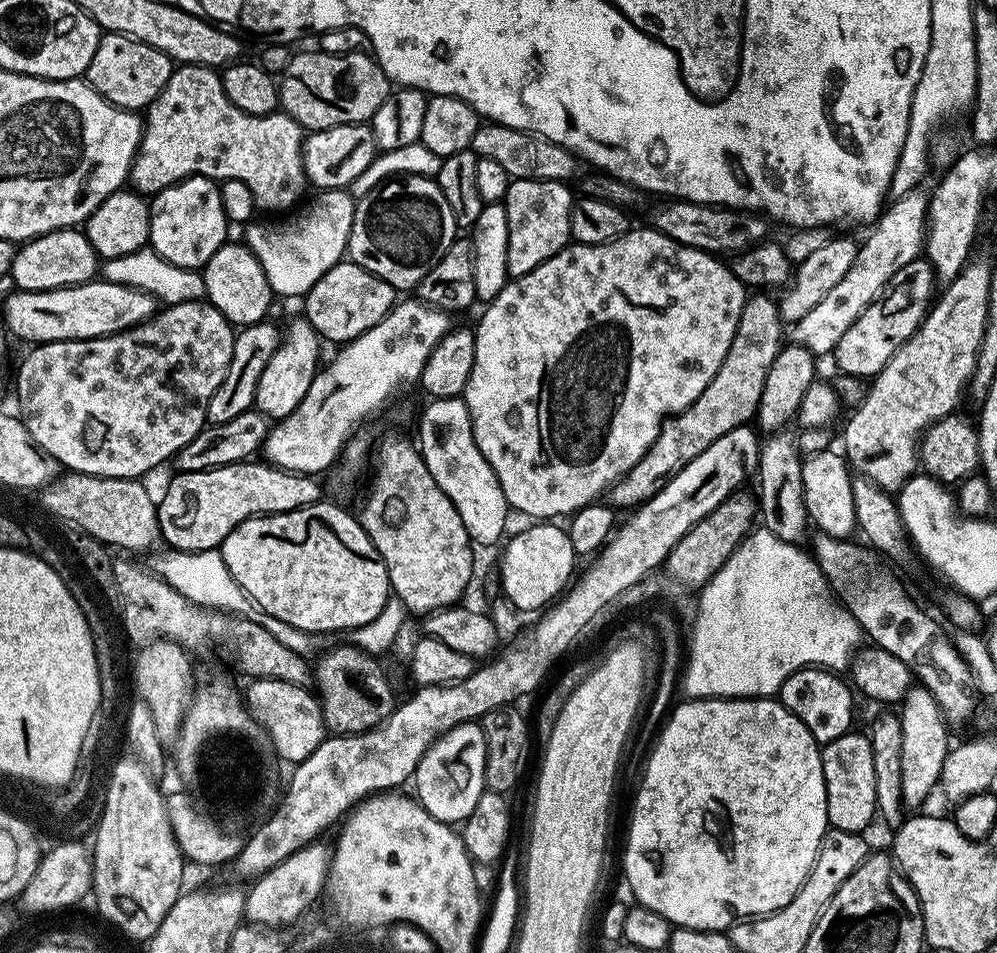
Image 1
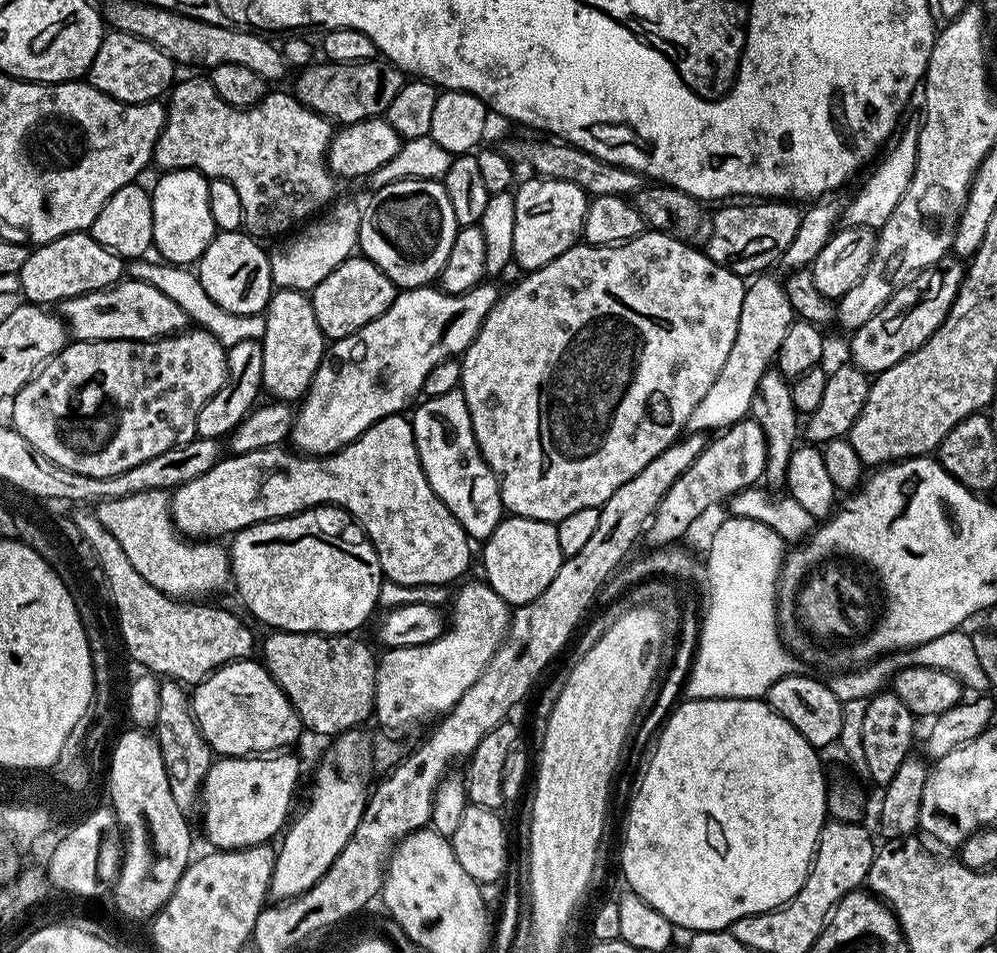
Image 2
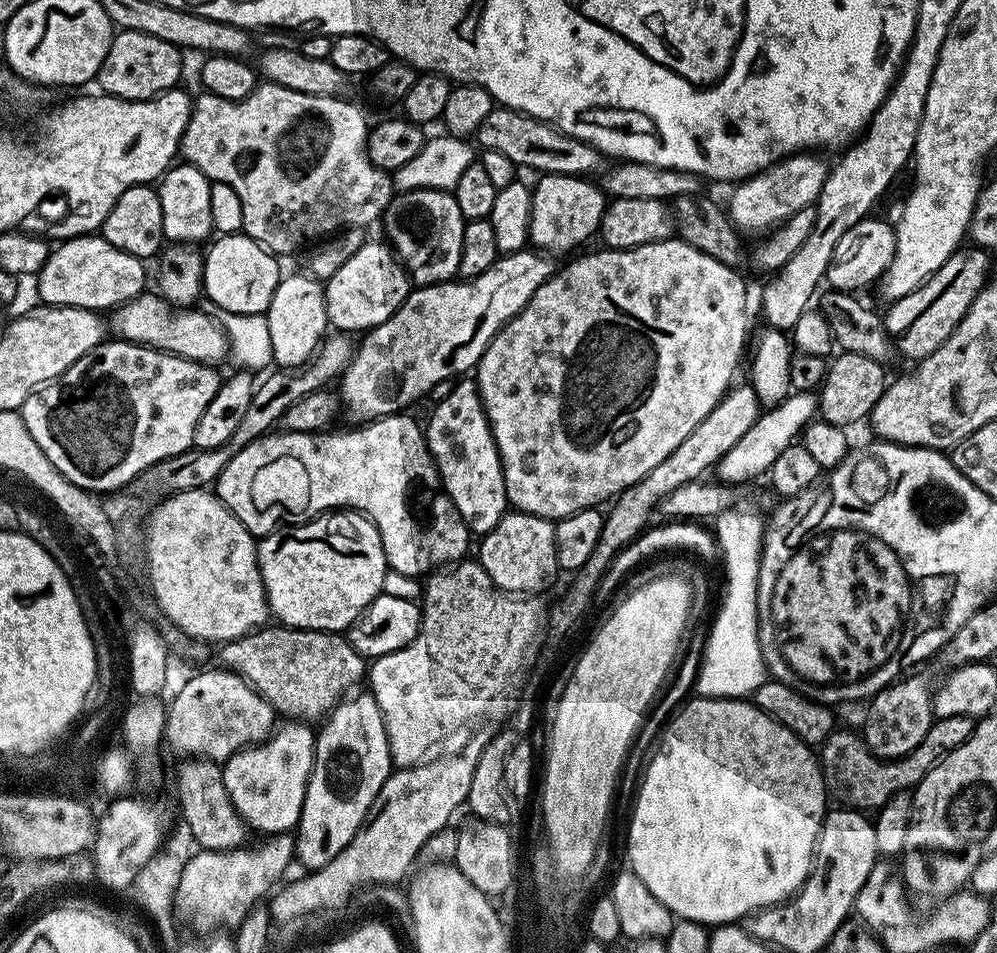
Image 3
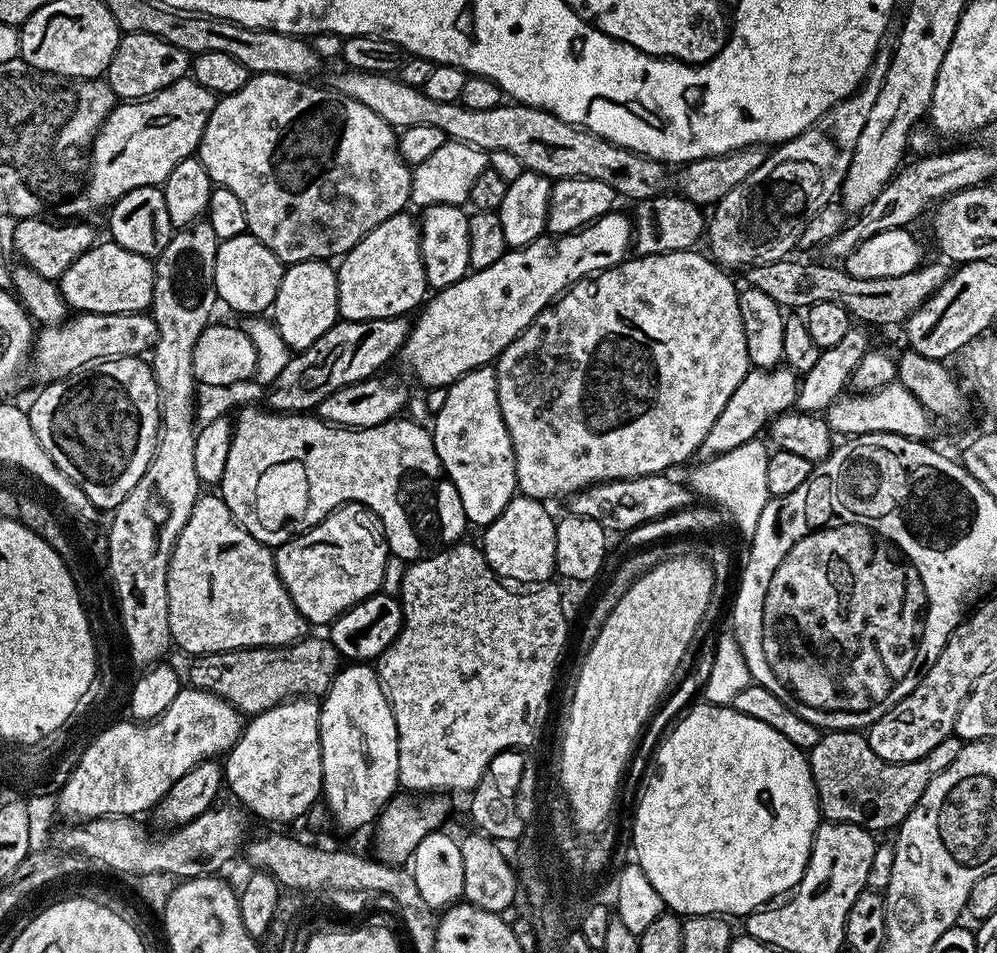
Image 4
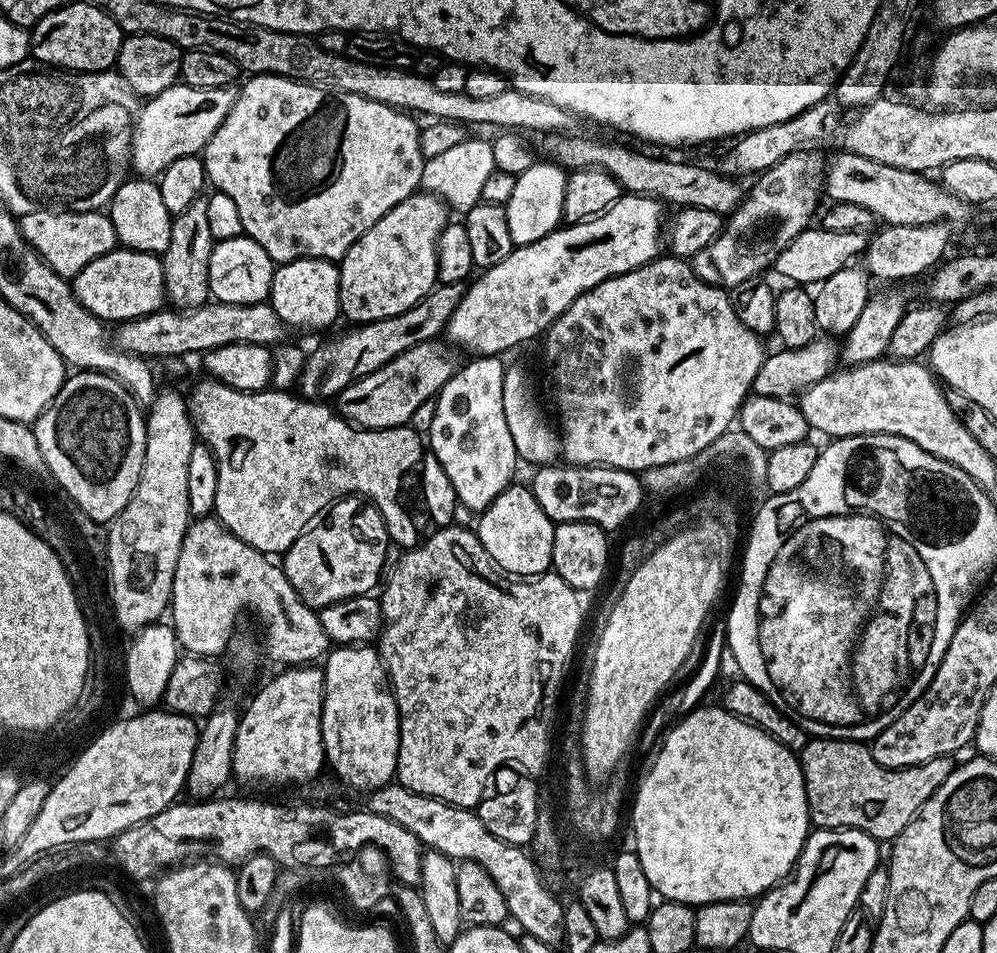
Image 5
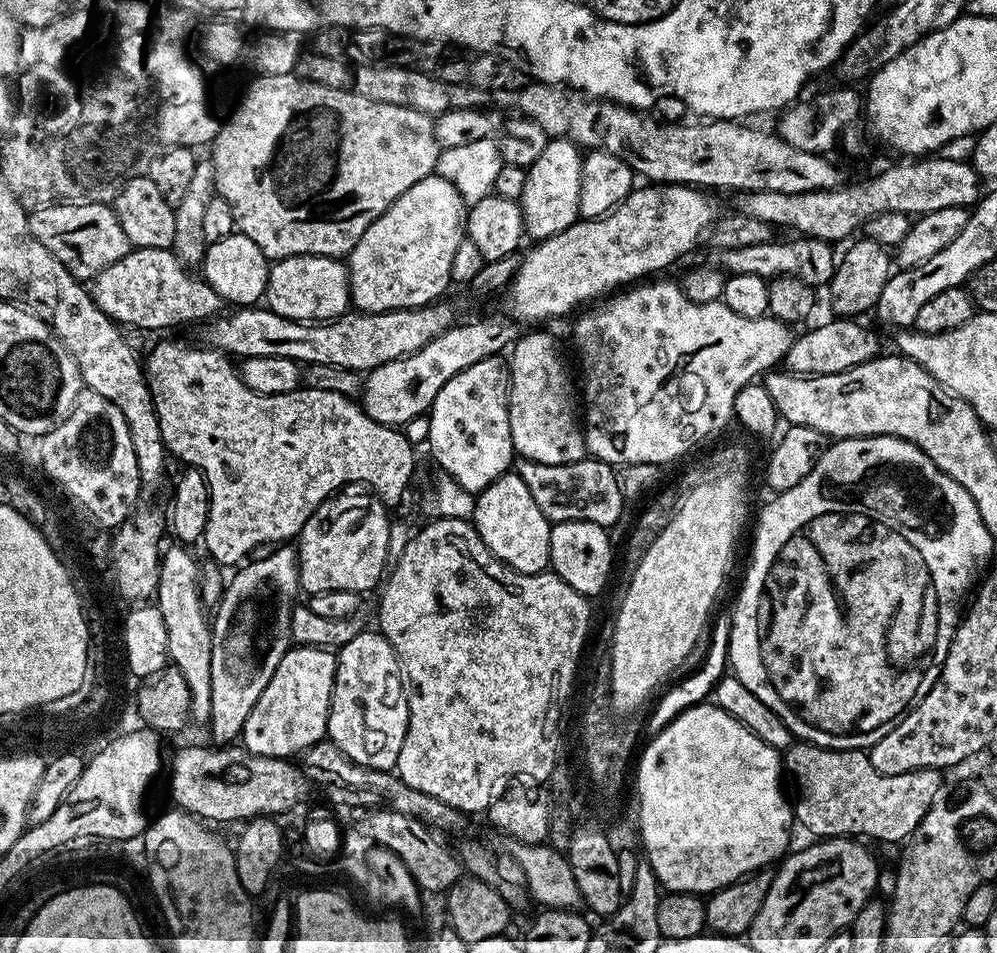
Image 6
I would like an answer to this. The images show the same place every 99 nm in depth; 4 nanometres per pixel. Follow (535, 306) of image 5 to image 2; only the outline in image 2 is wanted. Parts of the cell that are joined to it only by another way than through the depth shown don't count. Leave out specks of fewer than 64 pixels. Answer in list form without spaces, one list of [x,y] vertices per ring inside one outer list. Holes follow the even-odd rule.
[[[488,282],[477,284],[462,296],[450,296],[436,286],[397,291],[391,304],[369,324],[341,340],[331,341],[312,383],[299,401],[290,429],[290,444],[293,444],[291,447],[317,458],[330,456],[333,452],[340,451],[344,445],[358,439],[371,424],[377,424],[387,416],[403,413],[421,395],[420,387],[423,386],[432,363],[442,359],[447,352],[463,354],[478,334],[486,314],[497,299],[498,292],[495,292]]]

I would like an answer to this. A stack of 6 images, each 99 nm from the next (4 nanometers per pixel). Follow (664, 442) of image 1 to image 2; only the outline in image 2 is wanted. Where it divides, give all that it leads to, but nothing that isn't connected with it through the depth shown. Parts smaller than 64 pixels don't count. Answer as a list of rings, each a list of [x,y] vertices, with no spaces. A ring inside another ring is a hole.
[[[760,276],[753,284],[749,283],[745,287],[734,346],[726,358],[726,366],[722,366],[722,374],[718,374],[714,386],[706,390],[706,398],[702,398],[698,406],[694,406],[694,414],[690,414],[686,425],[689,433],[708,432],[711,428],[727,430],[751,413],[757,384],[762,374],[769,369],[793,319],[788,293],[779,279],[776,281],[772,276]]]

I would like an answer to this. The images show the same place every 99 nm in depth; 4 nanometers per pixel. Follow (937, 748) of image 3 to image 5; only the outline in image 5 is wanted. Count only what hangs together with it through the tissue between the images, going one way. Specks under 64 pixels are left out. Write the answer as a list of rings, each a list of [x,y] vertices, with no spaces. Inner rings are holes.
[[[809,739],[808,744],[798,754],[802,778],[806,786],[808,819],[816,828],[857,828],[870,834],[878,842],[895,840],[902,830],[918,814],[918,810],[950,778],[957,761],[952,756],[930,758],[930,762],[915,764],[909,768],[883,768],[877,762],[867,743],[858,740]]]

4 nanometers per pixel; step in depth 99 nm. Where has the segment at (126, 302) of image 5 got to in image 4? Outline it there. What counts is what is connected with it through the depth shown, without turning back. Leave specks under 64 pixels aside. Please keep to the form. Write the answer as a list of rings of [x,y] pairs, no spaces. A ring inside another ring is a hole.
[[[113,240],[98,242],[70,265],[59,281],[64,302],[77,313],[132,313],[152,305],[155,267],[153,261],[120,247]]]

